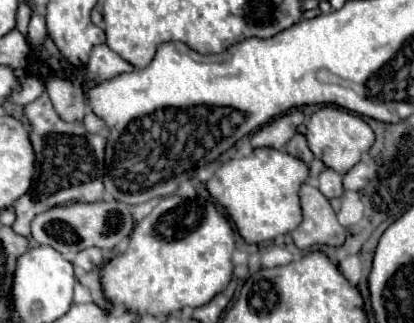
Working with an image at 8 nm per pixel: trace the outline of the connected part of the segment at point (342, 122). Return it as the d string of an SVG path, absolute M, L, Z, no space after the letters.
M331 105L321 107L319 111L311 115L305 137L307 137L309 149L313 151L313 155L337 173L347 173L353 165L357 165L375 141L375 135L371 127L363 121L363 117L349 113L345 109L339 109L339 107L331 107Z

